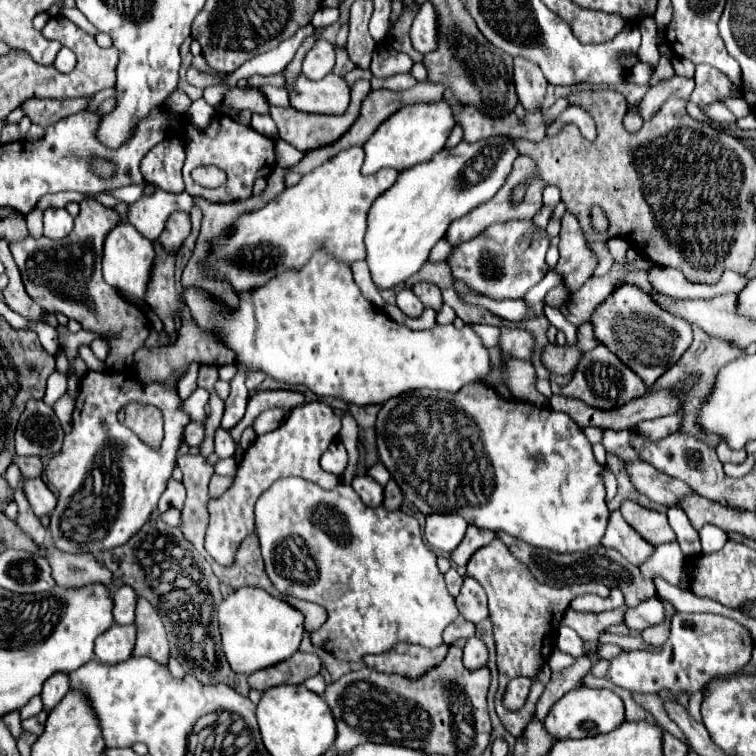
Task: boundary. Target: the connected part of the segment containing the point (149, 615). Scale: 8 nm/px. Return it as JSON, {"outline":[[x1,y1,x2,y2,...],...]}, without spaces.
{"outline":[[139,598,135,624,139,628,135,656,149,656,155,662,167,666,167,660,169,660,167,634,161,624,161,618,157,616,157,612,153,612,153,606,147,600]]}

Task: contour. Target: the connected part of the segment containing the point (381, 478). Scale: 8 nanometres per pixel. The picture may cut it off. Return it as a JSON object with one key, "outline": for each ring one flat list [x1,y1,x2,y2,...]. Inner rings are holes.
{"outline":[[375,462,371,468,367,468,367,472,365,472,367,476,371,476,375,482,379,482,381,486,385,486,387,484,387,480,391,478,391,474,387,472,387,468,381,464,381,462]]}

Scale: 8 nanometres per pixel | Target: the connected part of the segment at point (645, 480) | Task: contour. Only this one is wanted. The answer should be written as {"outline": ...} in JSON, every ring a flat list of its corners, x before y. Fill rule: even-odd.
{"outline":[[625,460,625,470,637,492,641,492,653,502,675,506,683,496,691,494,689,488,685,488,685,484,673,480,667,474,657,472,651,464,643,460]]}

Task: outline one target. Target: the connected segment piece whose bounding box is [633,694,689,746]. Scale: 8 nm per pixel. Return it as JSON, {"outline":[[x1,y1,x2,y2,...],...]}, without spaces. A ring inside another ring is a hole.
{"outline":[[633,694,633,698,635,698,635,700,637,700,637,704,641,704,643,708,651,710,651,714,655,716,655,720,657,720,657,722,667,730,667,732,673,732,673,736,675,736,677,740,681,740,681,742,685,742,685,744,689,746,689,742,687,742,685,734,677,728,677,724,673,724,673,722,669,720,669,716,665,716,661,696,643,696,643,694]]}

